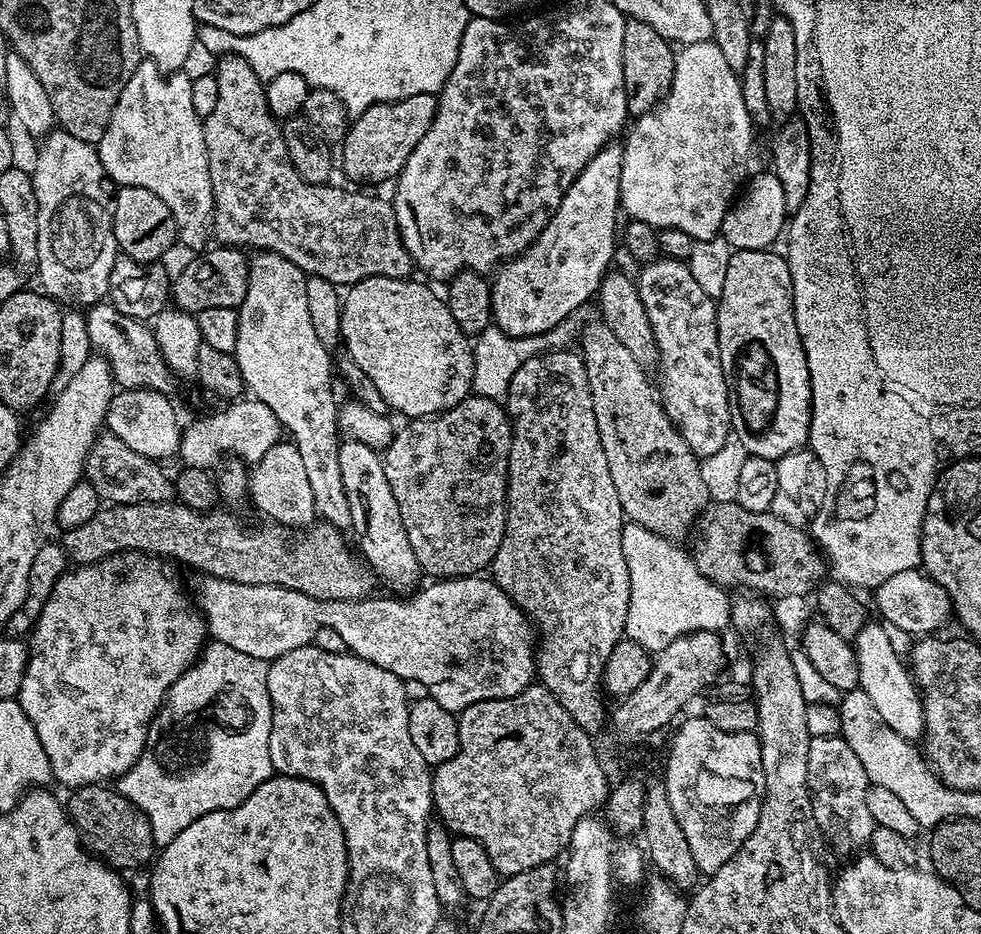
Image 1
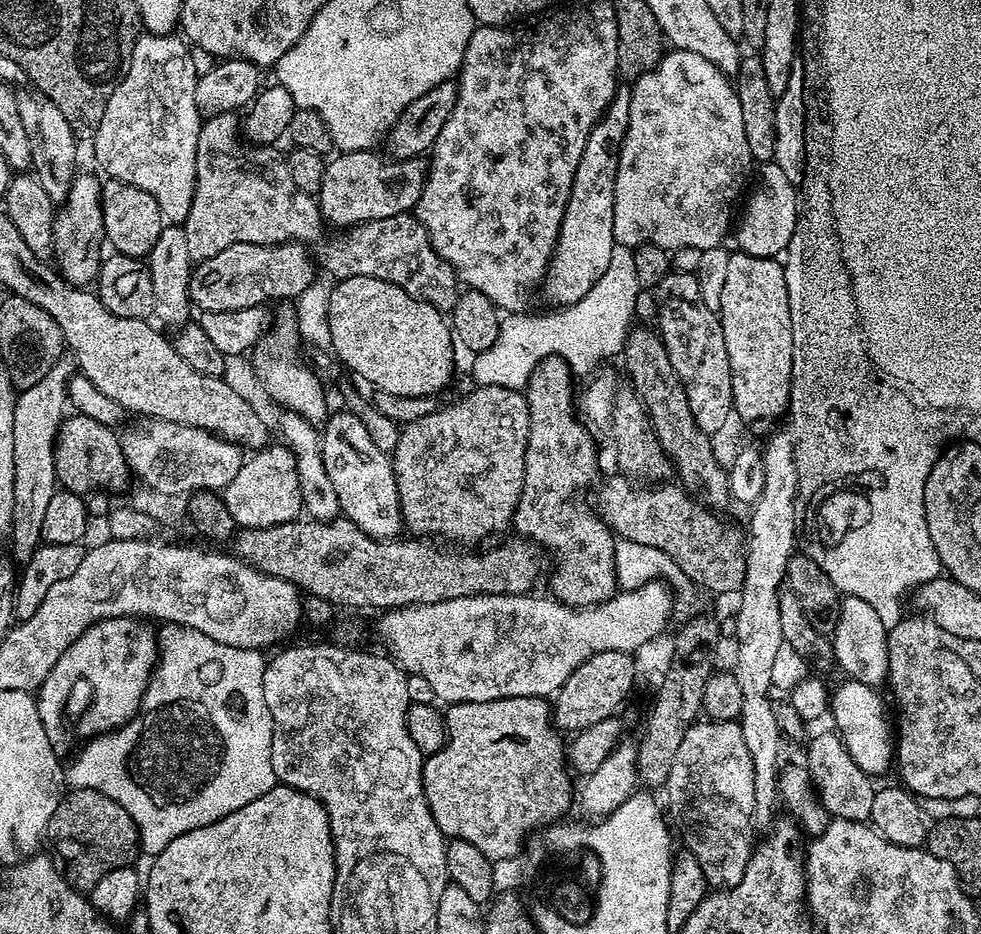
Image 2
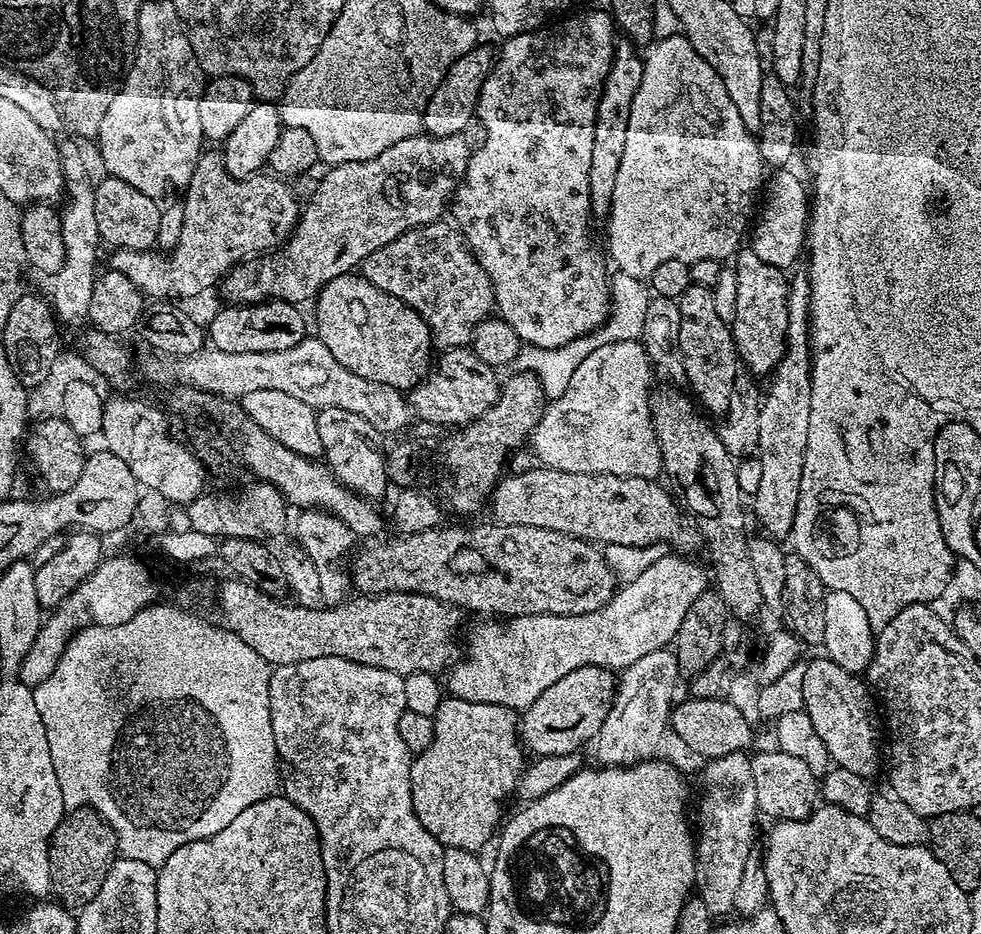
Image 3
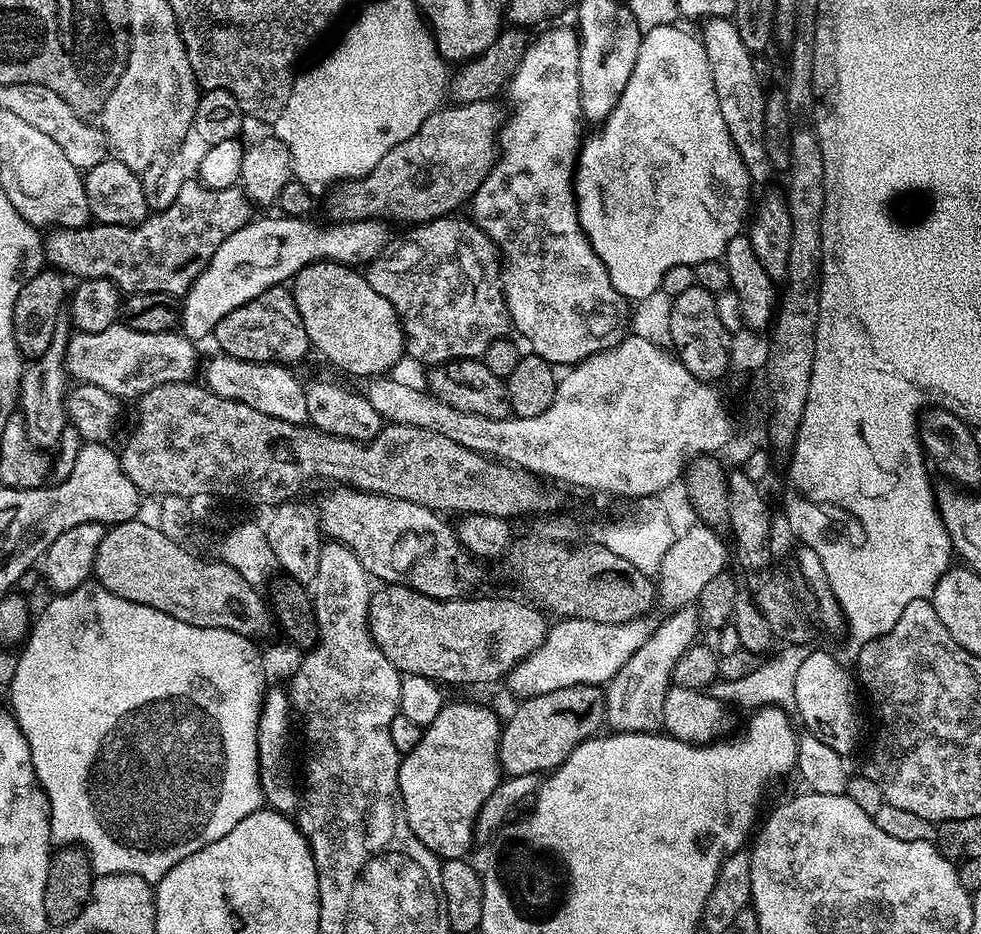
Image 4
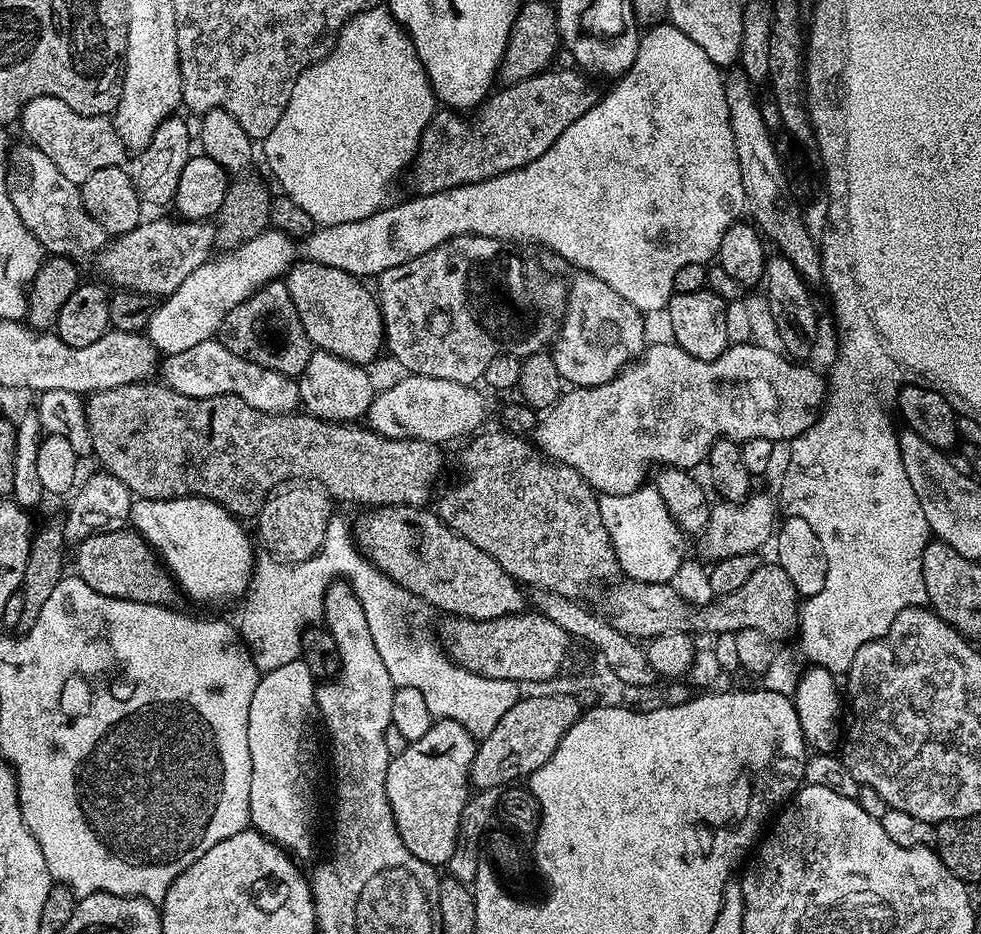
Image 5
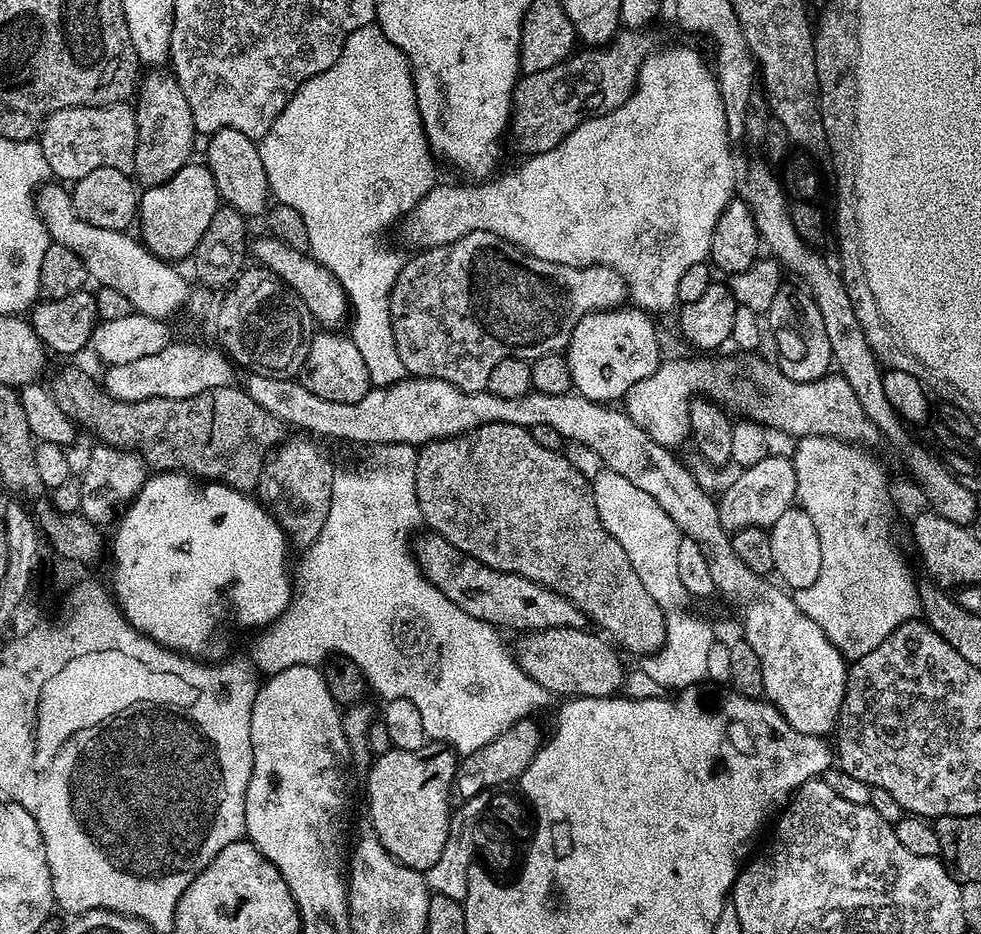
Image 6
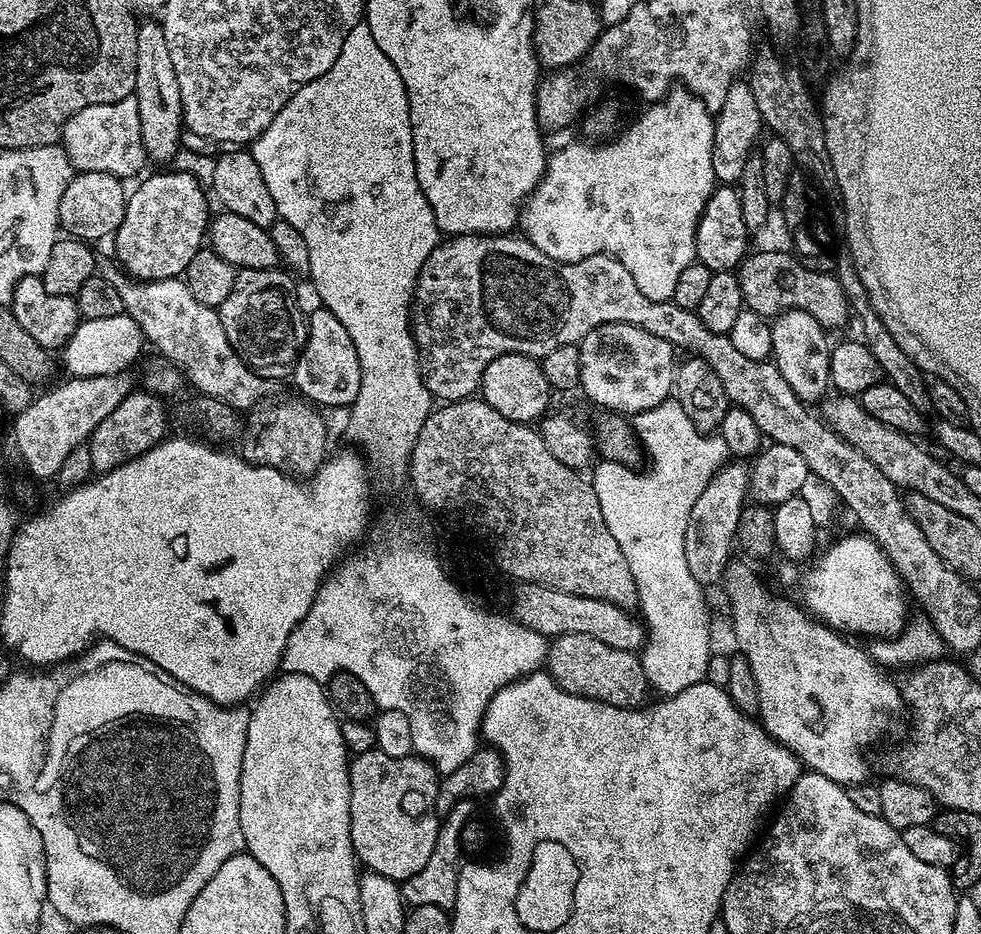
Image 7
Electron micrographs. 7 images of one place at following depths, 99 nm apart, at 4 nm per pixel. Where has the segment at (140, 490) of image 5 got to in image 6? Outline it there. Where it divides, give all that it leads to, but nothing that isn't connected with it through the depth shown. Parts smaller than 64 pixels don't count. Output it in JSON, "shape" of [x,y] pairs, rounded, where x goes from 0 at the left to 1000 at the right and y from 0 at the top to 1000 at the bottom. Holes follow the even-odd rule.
{"shape":[[[61,394],[53,403],[51,423],[67,444],[87,454],[103,475],[141,484],[160,506],[187,505],[256,528],[267,510],[269,494],[291,470],[292,456],[267,439],[248,414],[219,415],[198,426],[149,426],[145,430],[116,428],[82,394]]]}

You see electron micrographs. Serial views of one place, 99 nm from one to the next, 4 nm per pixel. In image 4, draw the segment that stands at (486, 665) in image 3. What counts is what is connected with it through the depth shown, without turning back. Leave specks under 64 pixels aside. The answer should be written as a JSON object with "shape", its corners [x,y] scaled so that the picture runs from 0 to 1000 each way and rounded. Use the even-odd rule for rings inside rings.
{"shape":[[[706,560],[706,565],[694,569],[689,579],[679,589],[679,593],[673,603],[671,613],[671,642],[678,647],[681,653],[688,653],[706,648],[714,641],[716,627],[724,623],[733,612],[743,607],[744,587],[738,584],[738,578],[731,566],[722,564],[721,561]],[[571,662],[560,671],[557,683],[544,700],[540,700],[528,713],[524,713],[516,725],[516,733],[520,740],[526,744],[526,747],[537,747],[547,745],[548,743],[561,743],[561,739],[569,739],[577,734],[589,734],[590,732],[607,732],[609,734],[619,733],[620,729],[630,722],[630,717],[659,687],[663,676],[663,668],[660,663],[643,664],[637,668],[615,668],[604,664],[581,664]]]}

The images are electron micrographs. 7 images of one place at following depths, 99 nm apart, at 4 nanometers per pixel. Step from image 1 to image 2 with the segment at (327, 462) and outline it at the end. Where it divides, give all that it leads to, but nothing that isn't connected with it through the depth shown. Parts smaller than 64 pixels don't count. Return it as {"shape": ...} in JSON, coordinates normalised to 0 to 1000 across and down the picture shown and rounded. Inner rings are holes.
{"shape":[[[294,328],[285,335],[280,335],[275,347],[275,354],[261,369],[261,403],[269,414],[269,420],[285,437],[295,437],[297,441],[303,441],[306,446],[315,454],[322,456],[335,444],[334,428],[330,425],[330,418],[326,413],[326,407],[310,394],[306,381],[302,378],[302,372],[308,368],[306,355],[302,349],[302,339],[299,331]]]}

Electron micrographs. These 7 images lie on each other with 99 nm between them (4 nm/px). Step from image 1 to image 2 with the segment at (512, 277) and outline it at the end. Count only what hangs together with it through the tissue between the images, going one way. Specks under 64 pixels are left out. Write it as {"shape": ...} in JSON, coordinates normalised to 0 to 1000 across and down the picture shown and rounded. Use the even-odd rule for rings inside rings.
{"shape":[[[629,93],[622,113],[606,139],[601,139],[601,148],[597,148],[597,161],[593,161],[593,173],[589,173],[589,182],[585,186],[583,207],[575,226],[567,266],[563,269],[563,278],[552,301],[555,317],[563,328],[580,327],[596,318],[621,284],[623,266],[629,260],[626,255],[628,183],[632,157],[636,155],[638,139],[642,135],[643,104],[643,93]]]}

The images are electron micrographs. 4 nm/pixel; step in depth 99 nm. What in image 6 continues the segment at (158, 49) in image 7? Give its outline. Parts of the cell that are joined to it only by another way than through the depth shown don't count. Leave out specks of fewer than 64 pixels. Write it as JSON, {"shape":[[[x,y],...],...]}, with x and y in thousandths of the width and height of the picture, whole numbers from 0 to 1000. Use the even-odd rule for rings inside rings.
{"shape":[[[155,75],[144,85],[139,97],[140,111],[137,111],[139,150],[137,163],[136,187],[144,200],[156,201],[172,194],[186,180],[195,172],[198,161],[198,152],[202,149],[200,136],[197,133],[197,123],[194,119],[194,111],[186,100],[185,92],[178,80],[167,78],[167,75]]]}

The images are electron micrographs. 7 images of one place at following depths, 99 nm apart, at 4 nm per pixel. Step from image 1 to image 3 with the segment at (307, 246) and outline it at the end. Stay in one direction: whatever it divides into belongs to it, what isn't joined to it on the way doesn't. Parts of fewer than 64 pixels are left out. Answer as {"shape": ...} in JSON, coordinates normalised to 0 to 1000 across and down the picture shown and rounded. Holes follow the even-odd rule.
{"shape":[[[205,162],[200,168],[196,190],[186,206],[188,228],[183,249],[173,266],[175,271],[162,274],[159,268],[119,266],[113,271],[113,290],[128,293],[128,298],[133,298],[141,312],[151,319],[200,317],[220,299],[221,303],[242,281],[261,272],[256,270],[288,262],[302,242],[304,215],[288,192],[269,187],[242,193],[228,181],[223,162]],[[453,239],[420,244],[369,282],[372,300],[428,335],[441,369],[449,375],[480,369],[482,349],[503,337],[506,323],[502,303],[482,276],[472,253],[460,239]]]}

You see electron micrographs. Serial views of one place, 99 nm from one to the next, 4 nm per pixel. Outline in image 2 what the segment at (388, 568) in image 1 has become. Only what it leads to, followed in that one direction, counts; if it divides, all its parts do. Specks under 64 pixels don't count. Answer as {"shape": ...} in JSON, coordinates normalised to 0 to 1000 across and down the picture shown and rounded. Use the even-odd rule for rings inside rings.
{"shape":[[[352,439],[341,441],[329,451],[324,464],[332,512],[336,512],[340,529],[345,529],[350,556],[359,557],[365,567],[383,578],[403,578],[409,573],[410,558],[397,485],[381,478],[376,463],[361,443]]]}

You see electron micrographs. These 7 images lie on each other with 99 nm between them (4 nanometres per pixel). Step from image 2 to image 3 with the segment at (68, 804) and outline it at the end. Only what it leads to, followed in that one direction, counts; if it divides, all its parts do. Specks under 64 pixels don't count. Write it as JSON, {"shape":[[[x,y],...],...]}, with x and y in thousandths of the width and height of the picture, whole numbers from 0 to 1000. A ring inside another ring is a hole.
{"shape":[[[93,865],[70,868],[49,899],[52,958],[70,974],[85,972],[96,957],[100,957],[100,949],[119,916],[118,894],[99,869]]]}

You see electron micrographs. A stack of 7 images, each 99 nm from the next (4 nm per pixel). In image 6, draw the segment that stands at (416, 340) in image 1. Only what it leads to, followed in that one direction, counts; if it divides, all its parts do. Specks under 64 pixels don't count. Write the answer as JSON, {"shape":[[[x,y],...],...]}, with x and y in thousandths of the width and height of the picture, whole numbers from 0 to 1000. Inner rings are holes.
{"shape":[[[268,251],[256,258],[255,274],[264,286],[274,287],[285,301],[297,312],[302,314],[302,318],[310,324],[310,332],[319,344],[326,346],[325,350],[330,353],[343,353],[348,350],[347,346],[354,344],[357,338],[357,327],[355,316],[349,310],[349,306],[326,282],[314,270],[305,270],[292,259],[287,259],[282,253]]]}

